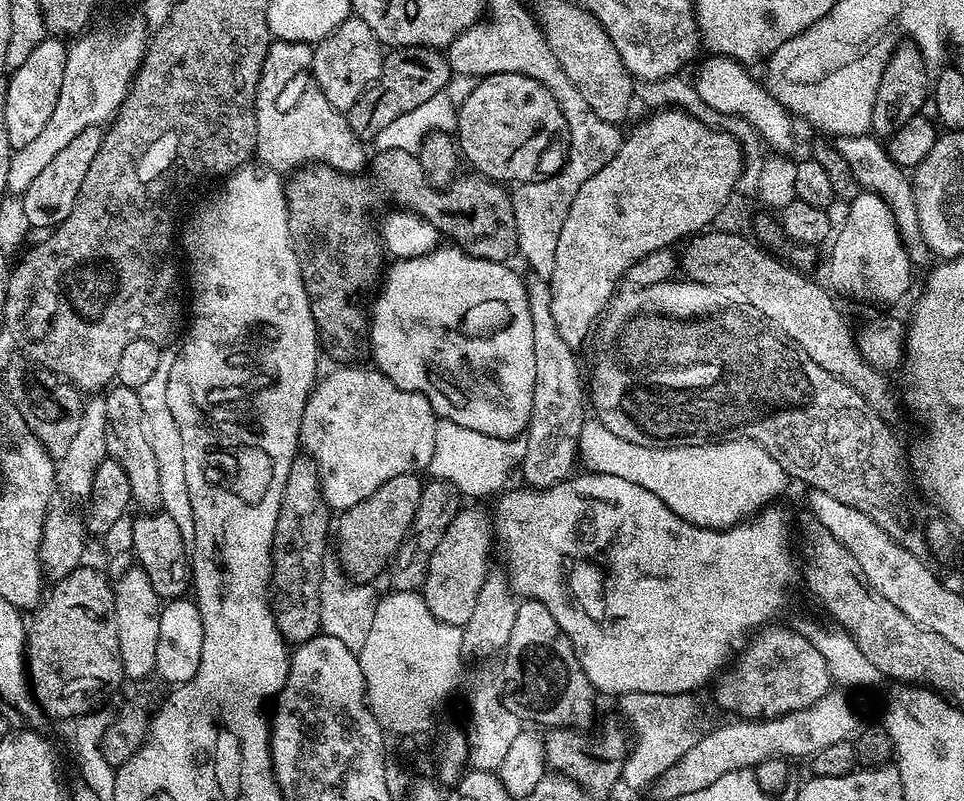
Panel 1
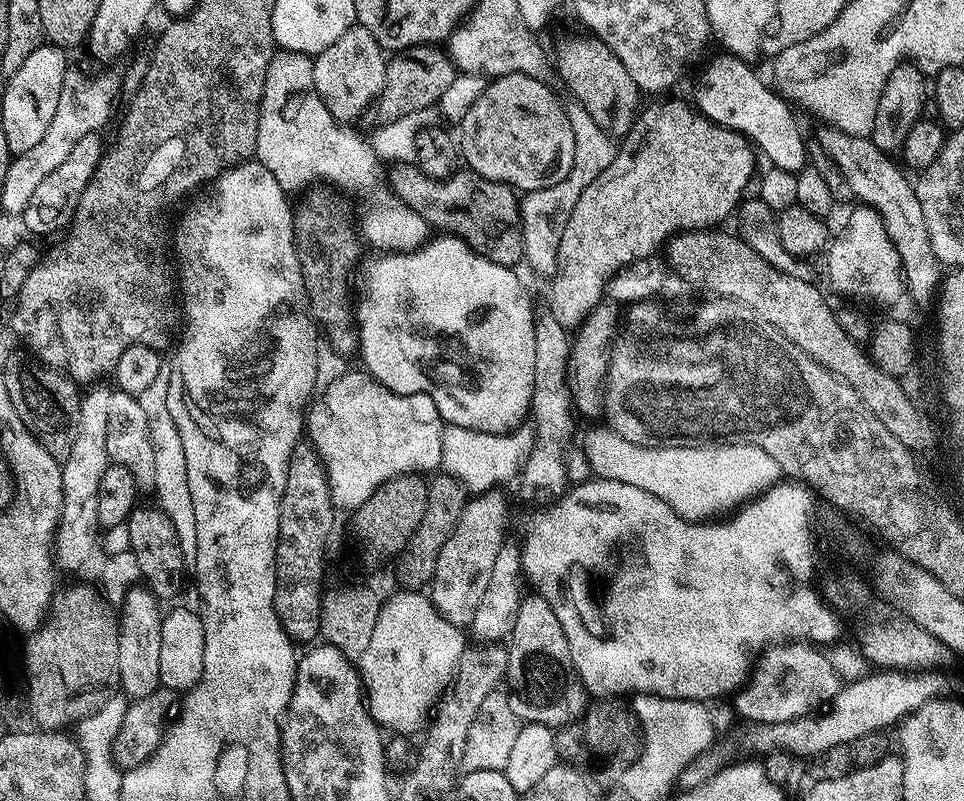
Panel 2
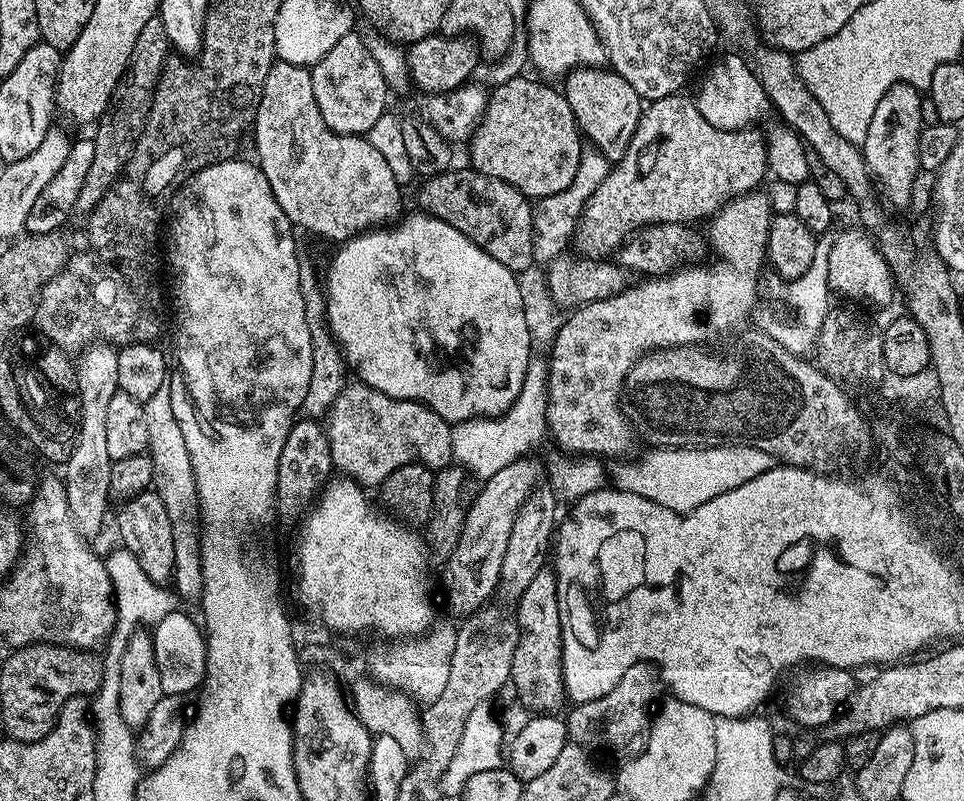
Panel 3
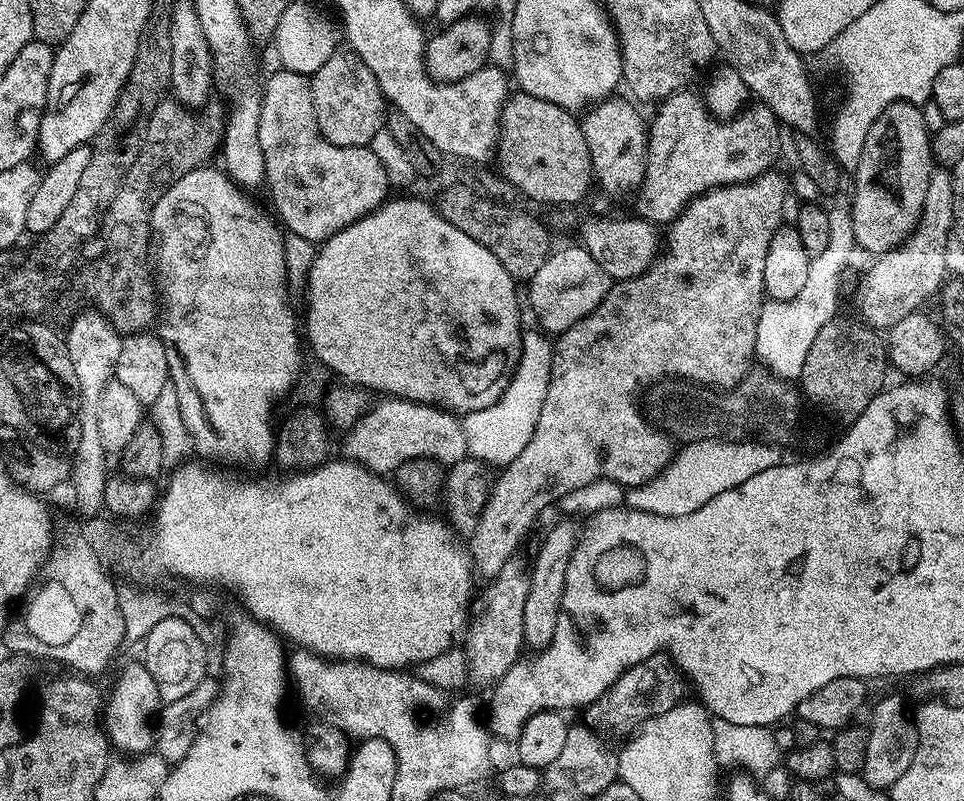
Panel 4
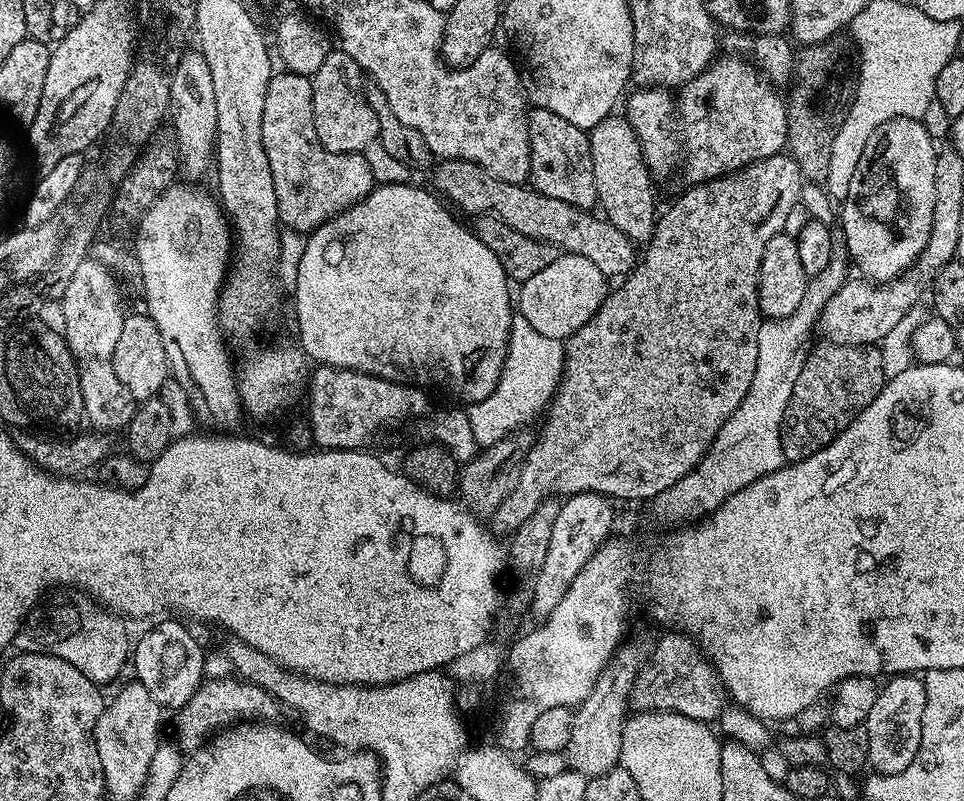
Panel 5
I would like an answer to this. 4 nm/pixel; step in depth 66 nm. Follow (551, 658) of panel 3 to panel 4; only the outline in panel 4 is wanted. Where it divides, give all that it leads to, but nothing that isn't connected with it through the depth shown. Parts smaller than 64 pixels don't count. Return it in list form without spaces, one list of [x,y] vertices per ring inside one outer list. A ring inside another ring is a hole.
[[[564,520],[556,524],[548,532],[548,537],[540,544],[540,553],[536,561],[530,564],[530,594],[526,597],[526,610],[522,617],[524,627],[524,643],[529,649],[543,650],[555,641],[560,626],[562,594],[566,586],[566,570],[576,548],[578,528],[570,521]]]

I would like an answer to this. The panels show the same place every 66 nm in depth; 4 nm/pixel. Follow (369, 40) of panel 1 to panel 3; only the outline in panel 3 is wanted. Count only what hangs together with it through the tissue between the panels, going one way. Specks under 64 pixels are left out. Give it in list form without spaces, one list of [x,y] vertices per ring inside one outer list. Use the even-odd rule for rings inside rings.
[[[347,32],[316,64],[311,65],[314,102],[322,114],[322,122],[343,136],[364,136],[386,114],[390,89],[378,62],[370,54],[365,37]]]

